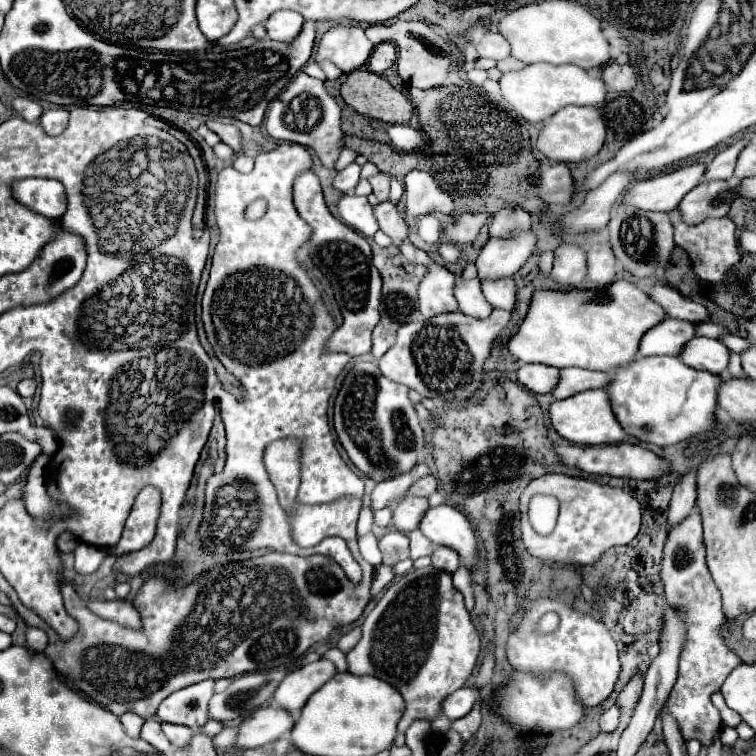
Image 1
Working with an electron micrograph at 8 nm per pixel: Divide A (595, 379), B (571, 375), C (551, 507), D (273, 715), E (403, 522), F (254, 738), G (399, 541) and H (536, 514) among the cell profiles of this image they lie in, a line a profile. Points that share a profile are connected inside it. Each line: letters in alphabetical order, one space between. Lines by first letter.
A B
C H
D F
E
G

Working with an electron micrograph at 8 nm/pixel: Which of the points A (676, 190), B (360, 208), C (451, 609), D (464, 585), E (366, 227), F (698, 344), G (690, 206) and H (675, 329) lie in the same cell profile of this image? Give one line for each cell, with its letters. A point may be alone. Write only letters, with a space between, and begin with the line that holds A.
A
B E
C
D
F
G
H

